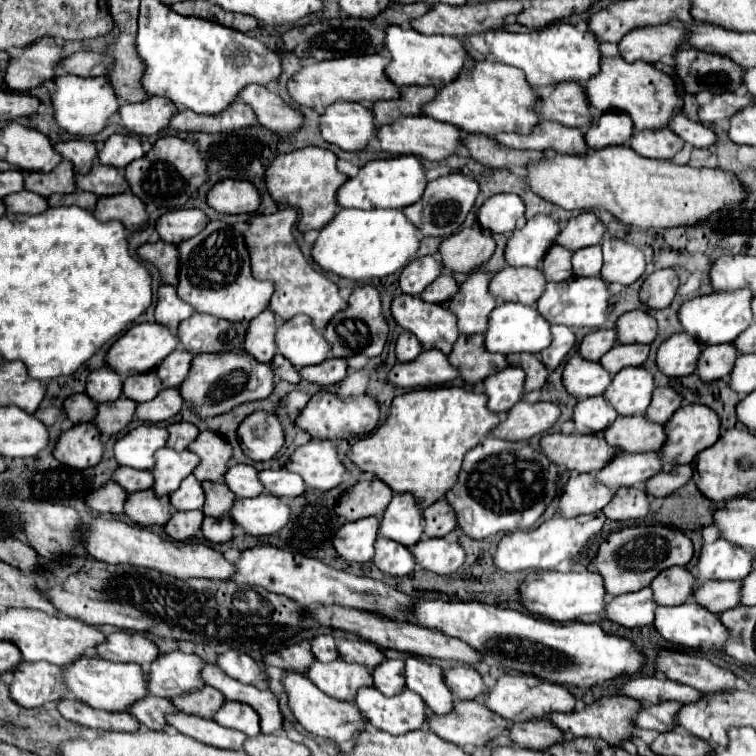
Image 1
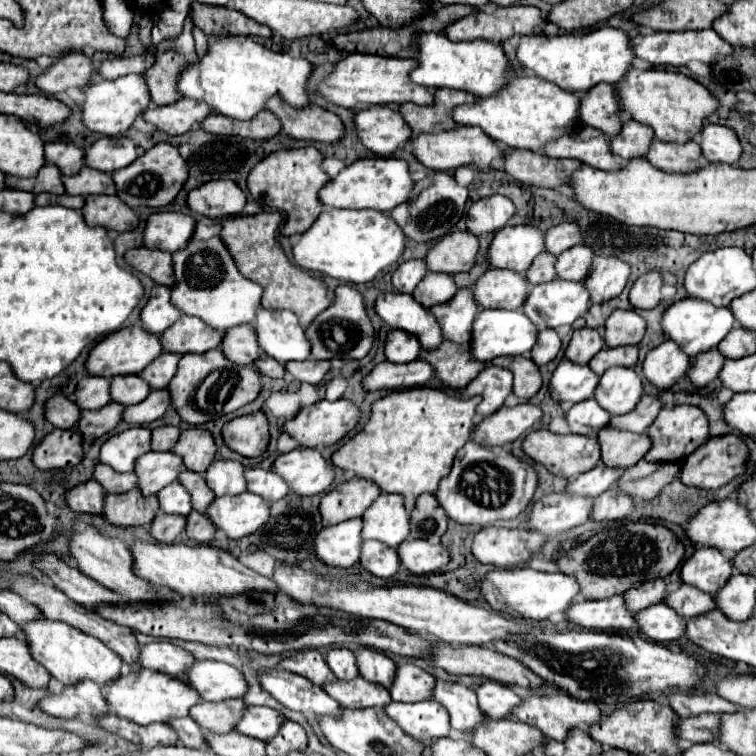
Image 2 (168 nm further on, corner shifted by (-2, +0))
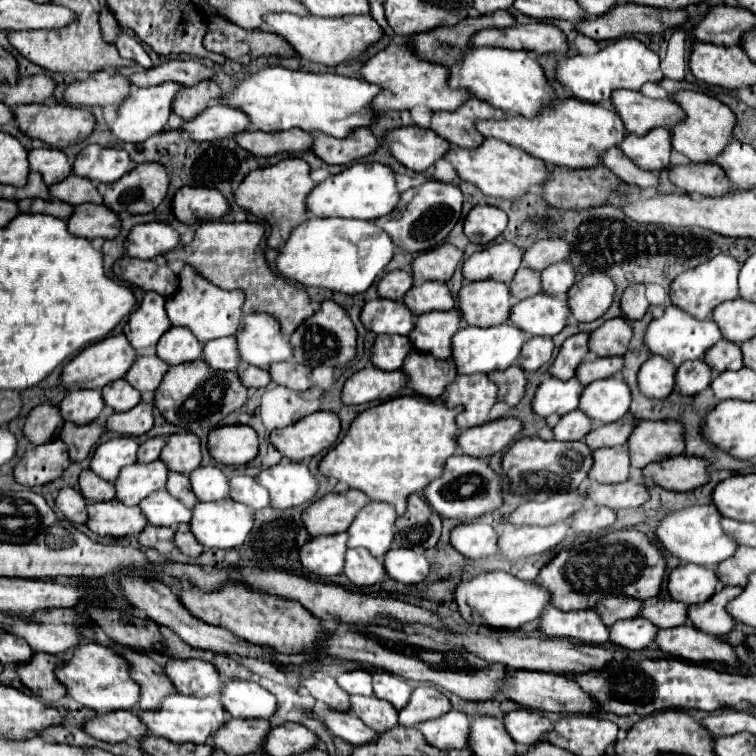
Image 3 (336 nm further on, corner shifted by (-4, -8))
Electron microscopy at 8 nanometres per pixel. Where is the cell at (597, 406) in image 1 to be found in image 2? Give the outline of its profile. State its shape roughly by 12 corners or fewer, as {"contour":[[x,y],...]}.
{"contour":[[594,398],[566,412],[570,430],[588,436],[588,428],[608,426],[612,416]]}

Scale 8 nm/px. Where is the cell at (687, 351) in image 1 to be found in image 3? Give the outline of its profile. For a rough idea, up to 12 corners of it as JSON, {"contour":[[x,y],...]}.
{"contour":[[650,356],[638,370],[646,398],[666,398],[674,390],[676,366]]}

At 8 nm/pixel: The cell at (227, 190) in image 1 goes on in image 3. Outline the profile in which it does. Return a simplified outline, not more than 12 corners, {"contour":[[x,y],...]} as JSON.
{"contour":[[182,186],[172,200],[184,224],[220,220],[226,198],[214,188]]}

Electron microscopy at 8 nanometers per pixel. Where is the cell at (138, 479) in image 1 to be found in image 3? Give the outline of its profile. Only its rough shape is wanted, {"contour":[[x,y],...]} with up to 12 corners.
{"contour":[[82,470],[78,490],[90,502],[114,500],[114,484]]}

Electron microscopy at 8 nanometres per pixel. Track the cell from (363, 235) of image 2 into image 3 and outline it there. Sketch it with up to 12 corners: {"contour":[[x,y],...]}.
{"contour":[[310,216],[276,256],[284,278],[360,294],[394,256],[368,220]]}

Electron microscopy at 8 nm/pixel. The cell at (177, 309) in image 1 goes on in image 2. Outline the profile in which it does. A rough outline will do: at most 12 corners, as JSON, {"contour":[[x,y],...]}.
{"contour":[[154,286],[140,314],[144,328],[160,336],[182,312],[168,286]]}

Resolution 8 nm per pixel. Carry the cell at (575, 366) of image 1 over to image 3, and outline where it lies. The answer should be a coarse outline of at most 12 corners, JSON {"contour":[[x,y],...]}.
{"contour":[[548,378],[532,398],[542,418],[578,408],[582,384]]}

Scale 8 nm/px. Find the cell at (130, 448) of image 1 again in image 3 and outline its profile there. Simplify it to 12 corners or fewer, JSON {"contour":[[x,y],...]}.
{"contour":[[128,436],[98,444],[90,470],[114,482],[136,462],[138,442]]}

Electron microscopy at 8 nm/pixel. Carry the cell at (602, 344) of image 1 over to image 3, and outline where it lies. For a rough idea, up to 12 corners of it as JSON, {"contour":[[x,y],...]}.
{"contour":[[588,334],[562,344],[548,372],[558,380],[574,378],[588,354]]}

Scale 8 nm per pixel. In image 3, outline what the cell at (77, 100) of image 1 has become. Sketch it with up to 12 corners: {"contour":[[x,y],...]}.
{"contour":[[176,82],[134,88],[110,124],[122,142],[166,130]]}

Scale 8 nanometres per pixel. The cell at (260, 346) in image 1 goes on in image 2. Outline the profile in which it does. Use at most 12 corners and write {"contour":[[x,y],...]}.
{"contour":[[252,324],[230,328],[222,340],[224,354],[236,364],[260,356]]}

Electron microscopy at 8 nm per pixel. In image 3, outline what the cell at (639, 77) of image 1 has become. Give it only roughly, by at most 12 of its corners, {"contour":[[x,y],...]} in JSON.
{"contour":[[700,92],[672,96],[686,120],[672,148],[714,162],[732,140],[736,114]]}

